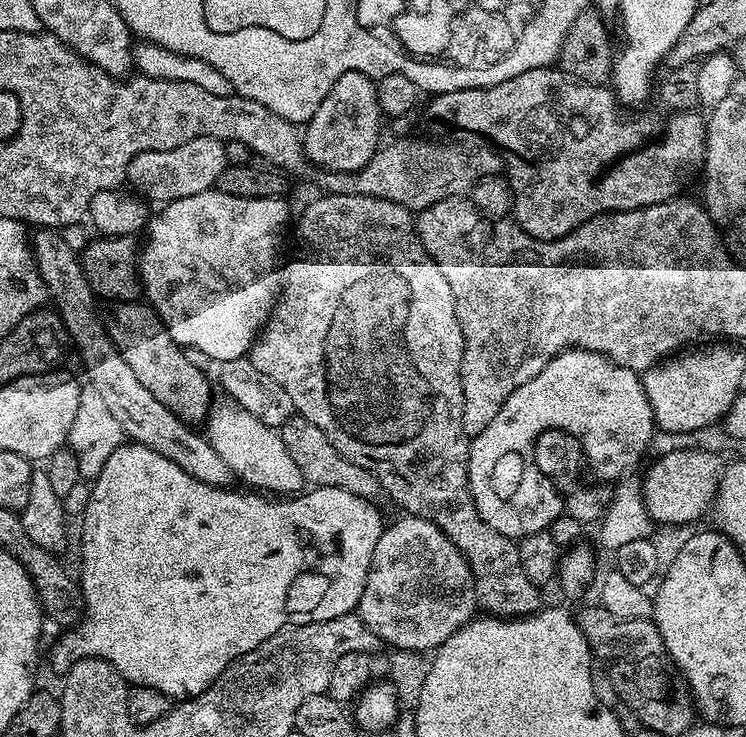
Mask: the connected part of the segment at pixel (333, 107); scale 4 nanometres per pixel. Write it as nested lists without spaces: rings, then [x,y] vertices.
[[[361,72],[342,74],[303,129],[304,155],[311,163],[313,160],[320,170],[357,172],[365,168],[377,148],[381,147],[380,123],[382,117],[376,80]]]

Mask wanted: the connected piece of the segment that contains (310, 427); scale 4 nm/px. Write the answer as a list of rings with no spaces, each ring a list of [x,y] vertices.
[[[293,414],[278,431],[286,450],[290,450],[290,458],[298,462],[298,470],[302,470],[304,479],[309,485],[350,490],[350,494],[358,494],[364,500],[379,501],[382,489],[378,478],[374,478],[370,470],[362,470],[362,466],[350,462],[350,458],[341,454],[330,442],[330,438],[326,438],[326,434],[322,434],[322,430],[314,426],[314,422],[310,422],[305,416]]]

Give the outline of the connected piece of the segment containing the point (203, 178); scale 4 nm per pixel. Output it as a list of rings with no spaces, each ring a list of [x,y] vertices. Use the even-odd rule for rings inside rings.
[[[194,138],[194,142],[186,142],[182,146],[174,146],[174,150],[150,150],[138,154],[128,164],[127,183],[132,183],[131,191],[139,194],[145,201],[153,200],[156,206],[174,202],[178,198],[190,198],[190,194],[211,192],[216,188],[218,178],[228,168],[225,141],[214,138]]]

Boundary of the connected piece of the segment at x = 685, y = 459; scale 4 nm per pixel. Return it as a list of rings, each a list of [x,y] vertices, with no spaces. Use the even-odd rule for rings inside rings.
[[[695,446],[669,449],[650,468],[642,480],[641,496],[649,516],[655,523],[688,524],[698,519],[715,503],[720,479],[724,475],[725,461],[714,452]]]

